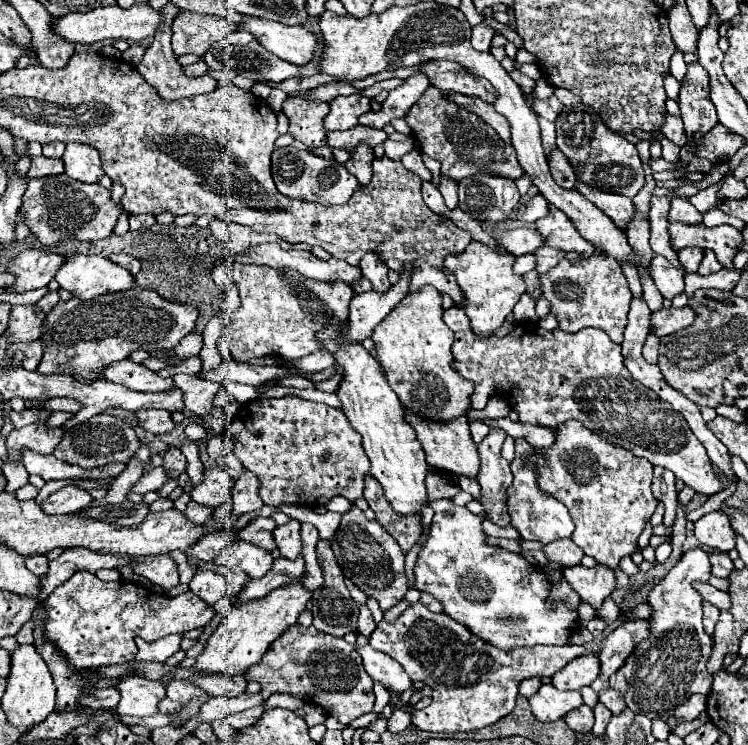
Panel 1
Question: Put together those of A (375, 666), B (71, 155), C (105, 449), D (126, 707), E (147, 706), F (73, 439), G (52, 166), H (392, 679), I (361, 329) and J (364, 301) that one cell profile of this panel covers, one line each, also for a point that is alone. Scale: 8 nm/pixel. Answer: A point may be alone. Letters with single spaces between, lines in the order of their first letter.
A H
B
C F
D E
G
I J

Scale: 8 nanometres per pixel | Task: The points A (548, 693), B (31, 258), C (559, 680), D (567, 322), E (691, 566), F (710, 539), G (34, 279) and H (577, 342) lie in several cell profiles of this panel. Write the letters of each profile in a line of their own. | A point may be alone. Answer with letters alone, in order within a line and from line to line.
A
B G
C
D
E
F
H

